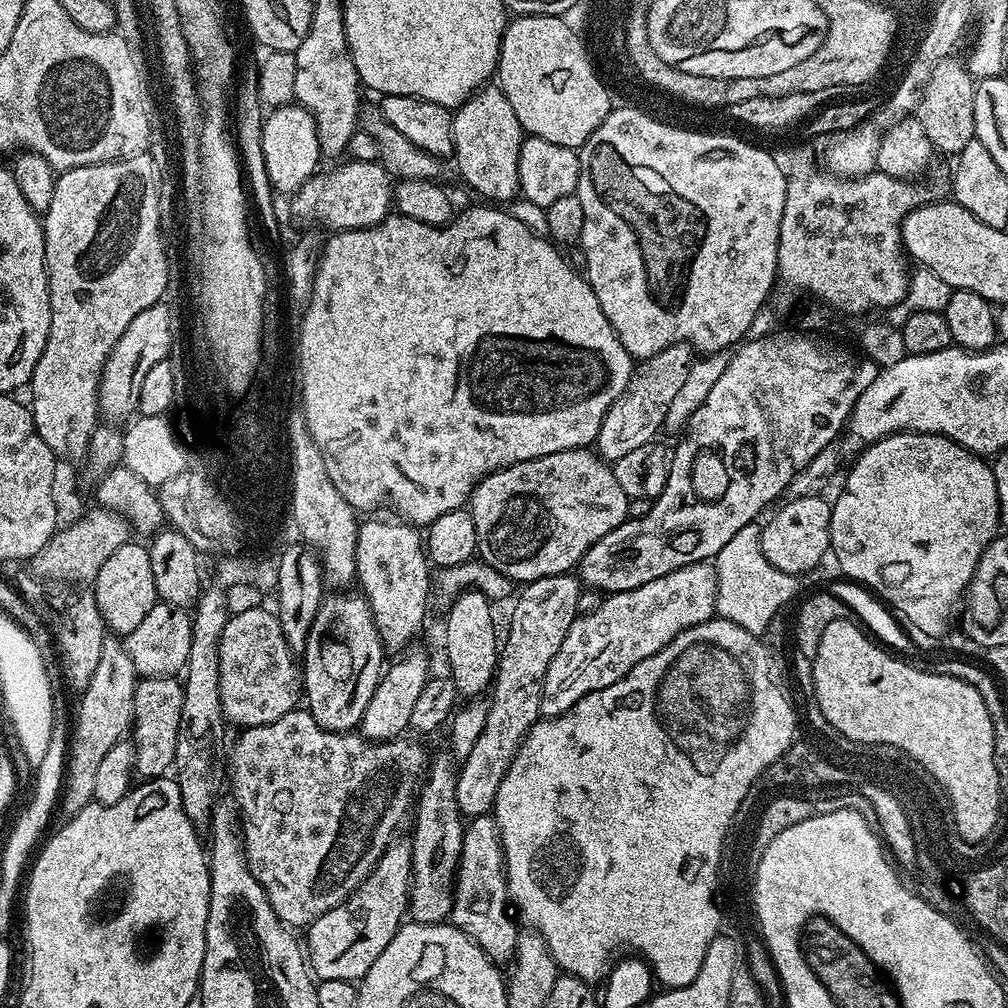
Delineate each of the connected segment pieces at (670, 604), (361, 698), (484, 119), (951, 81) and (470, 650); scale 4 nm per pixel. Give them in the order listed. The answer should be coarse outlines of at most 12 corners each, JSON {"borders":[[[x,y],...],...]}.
{"borders":[[[687,564],[577,615],[541,717],[614,686],[716,616],[716,570]],[[325,595],[302,653],[306,711],[353,731],[386,667],[367,596]],[[498,86],[455,109],[460,176],[488,202],[520,196],[526,138]],[[951,54],[914,113],[937,153],[976,135],[977,81]],[[475,590],[444,620],[447,675],[464,698],[496,678],[493,601]]]}

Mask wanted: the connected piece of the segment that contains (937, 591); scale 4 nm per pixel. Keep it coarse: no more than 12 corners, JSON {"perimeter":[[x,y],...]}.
{"perimeter":[[875,440],[832,504],[849,581],[928,632],[1001,531],[992,464]]}

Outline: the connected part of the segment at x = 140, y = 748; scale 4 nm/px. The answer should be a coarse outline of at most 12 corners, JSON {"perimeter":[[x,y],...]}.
{"perimeter":[[176,676],[137,683],[130,736],[135,775],[175,765],[184,686]]}

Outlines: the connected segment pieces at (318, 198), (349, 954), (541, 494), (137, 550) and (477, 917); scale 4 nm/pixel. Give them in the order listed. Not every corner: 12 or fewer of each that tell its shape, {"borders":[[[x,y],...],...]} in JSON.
{"borders":[[[379,162],[311,176],[292,212],[332,230],[372,228],[394,208]],[[411,839],[308,925],[317,981],[359,982],[405,923]],[[562,450],[472,491],[476,556],[571,573],[629,519],[612,464]],[[118,546],[94,595],[107,631],[128,637],[158,602],[147,547]],[[495,815],[467,821],[453,928],[498,966],[516,954]]]}

